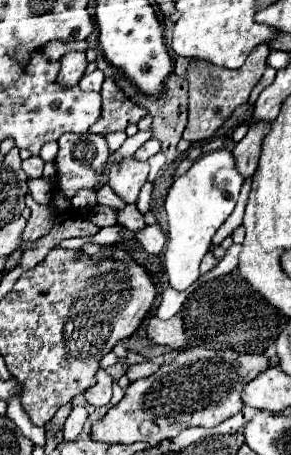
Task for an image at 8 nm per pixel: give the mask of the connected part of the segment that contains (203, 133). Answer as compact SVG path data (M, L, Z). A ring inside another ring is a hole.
M259 45L251 51L245 65L239 69L225 69L215 67L215 93L213 93L213 63L207 61L191 61L187 67L187 81L189 81L189 123L183 131L183 139L187 141L203 141L215 135L215 131L223 125L223 121L235 111L235 107L247 103L251 89L259 83L265 73L267 57L271 49L267 45Z

